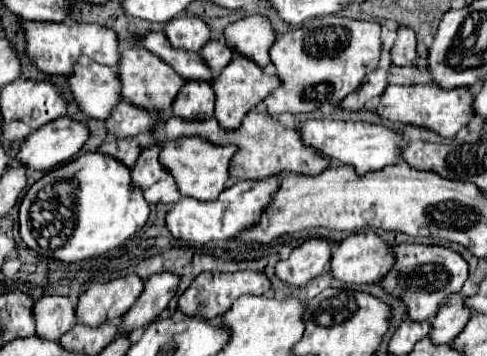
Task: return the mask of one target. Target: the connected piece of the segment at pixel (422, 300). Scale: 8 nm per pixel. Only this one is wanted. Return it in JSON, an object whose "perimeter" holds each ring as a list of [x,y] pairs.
{"perimeter":[[[400,243],[392,247],[394,265],[380,279],[380,287],[404,301],[410,321],[428,321],[436,313],[440,301],[448,295],[458,293],[468,279],[468,263],[452,249],[440,245],[418,245],[418,243]]]}

